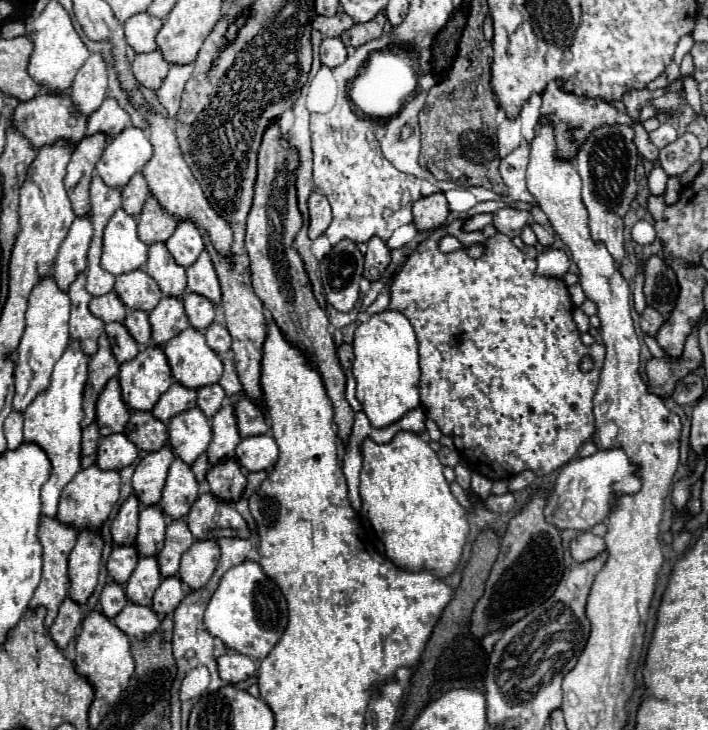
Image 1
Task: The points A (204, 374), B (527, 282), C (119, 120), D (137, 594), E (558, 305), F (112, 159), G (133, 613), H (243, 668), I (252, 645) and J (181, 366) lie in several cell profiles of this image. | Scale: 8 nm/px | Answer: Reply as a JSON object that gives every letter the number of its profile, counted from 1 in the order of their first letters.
{"A":1,"B":2,"C":3,"D":4,"E":2,"F":5,"G":6,"H":7,"I":8,"J":1}

